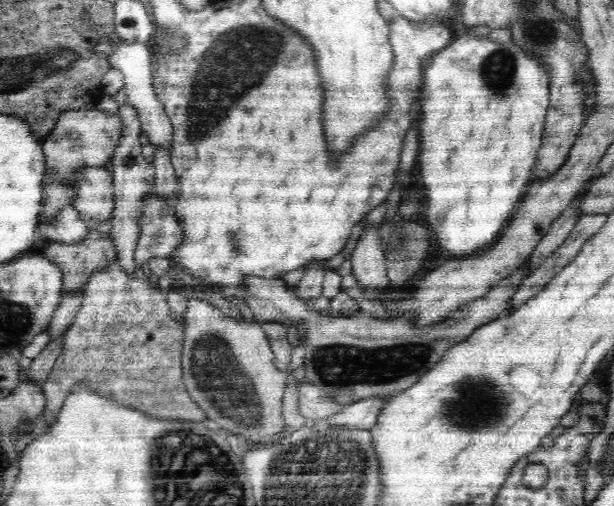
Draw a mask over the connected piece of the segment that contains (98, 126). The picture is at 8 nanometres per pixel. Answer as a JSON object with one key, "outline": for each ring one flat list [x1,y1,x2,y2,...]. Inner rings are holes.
{"outline":[[93,107,65,109,60,112,54,129,42,140,42,149,46,158,46,181,44,182,44,203,42,216,48,220,55,220,55,216,65,208,71,206,75,198,75,185,71,185,69,178,81,170,94,166,104,166,112,158,123,130,123,121,119,114,113,114]]}

